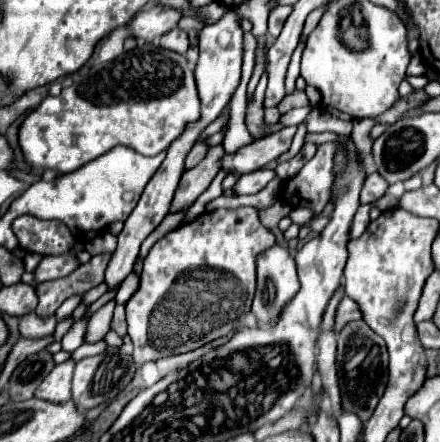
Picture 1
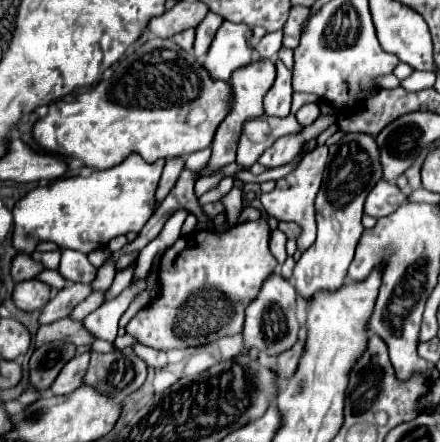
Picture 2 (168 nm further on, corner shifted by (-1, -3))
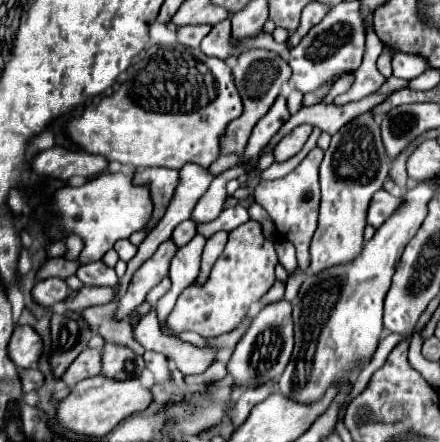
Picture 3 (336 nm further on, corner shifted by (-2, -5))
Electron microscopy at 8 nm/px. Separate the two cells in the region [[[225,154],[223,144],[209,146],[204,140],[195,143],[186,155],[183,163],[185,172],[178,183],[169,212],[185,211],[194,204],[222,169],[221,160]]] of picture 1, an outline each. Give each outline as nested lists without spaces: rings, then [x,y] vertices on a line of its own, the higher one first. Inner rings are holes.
[[[204,140],[195,143],[192,149],[190,149],[190,152],[186,155],[185,163],[183,163],[183,169],[187,171],[197,166],[197,164],[199,164],[203,157],[209,152],[209,147],[210,146],[207,145]]]
[[[223,144],[210,146],[209,152],[197,166],[182,173],[169,212],[185,211],[194,204],[198,196],[210,187],[210,183],[215,180],[219,170],[222,169],[221,160],[225,154]]]

